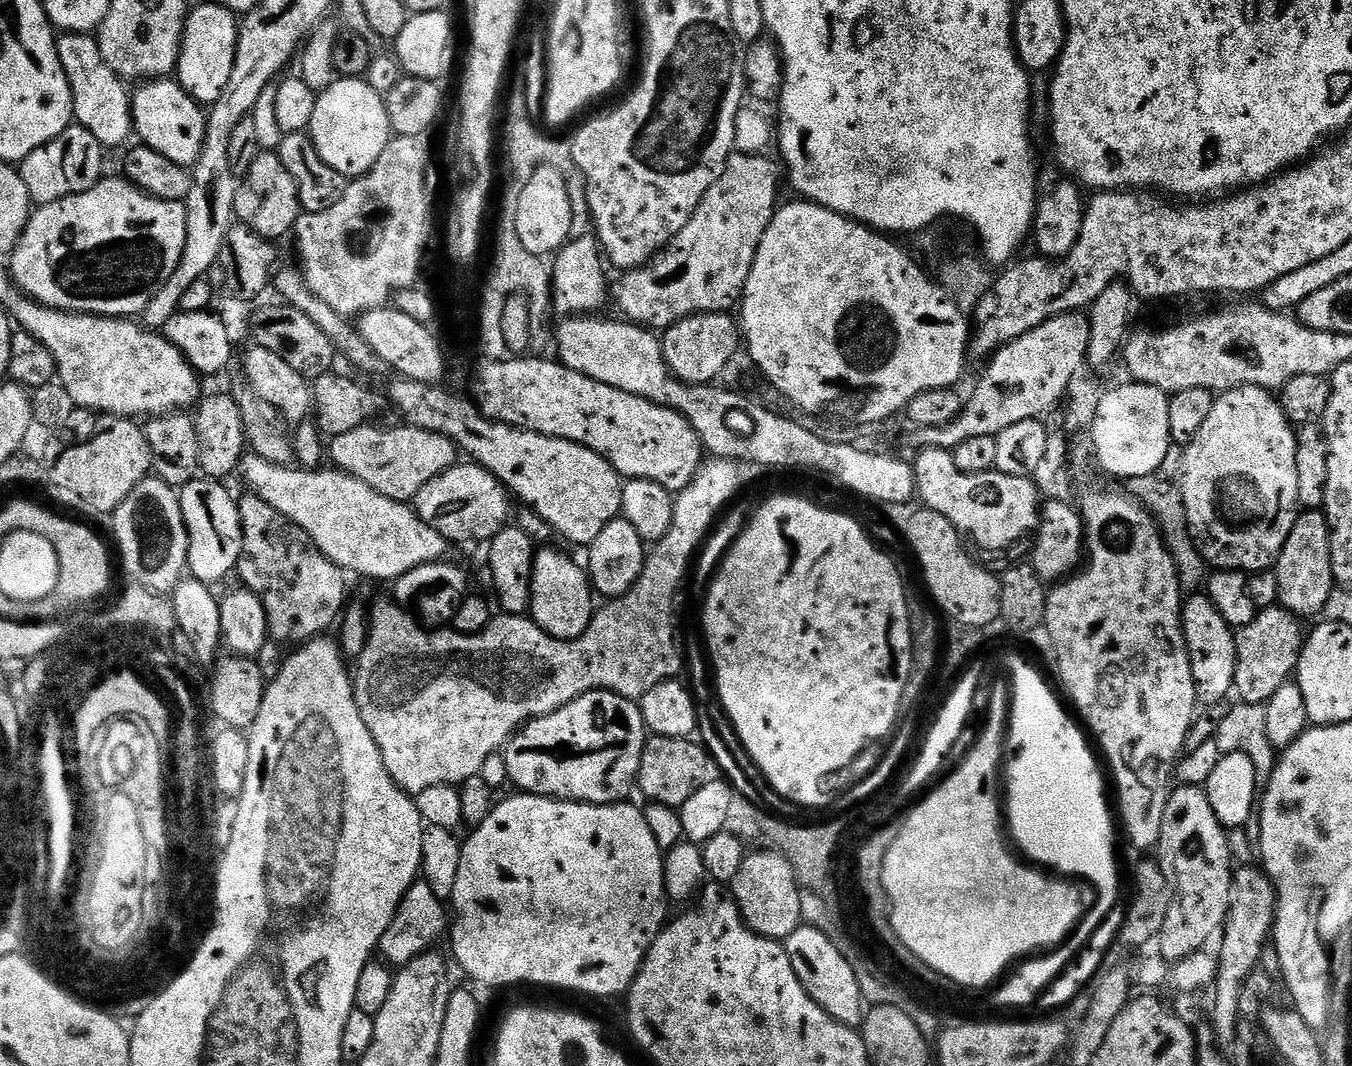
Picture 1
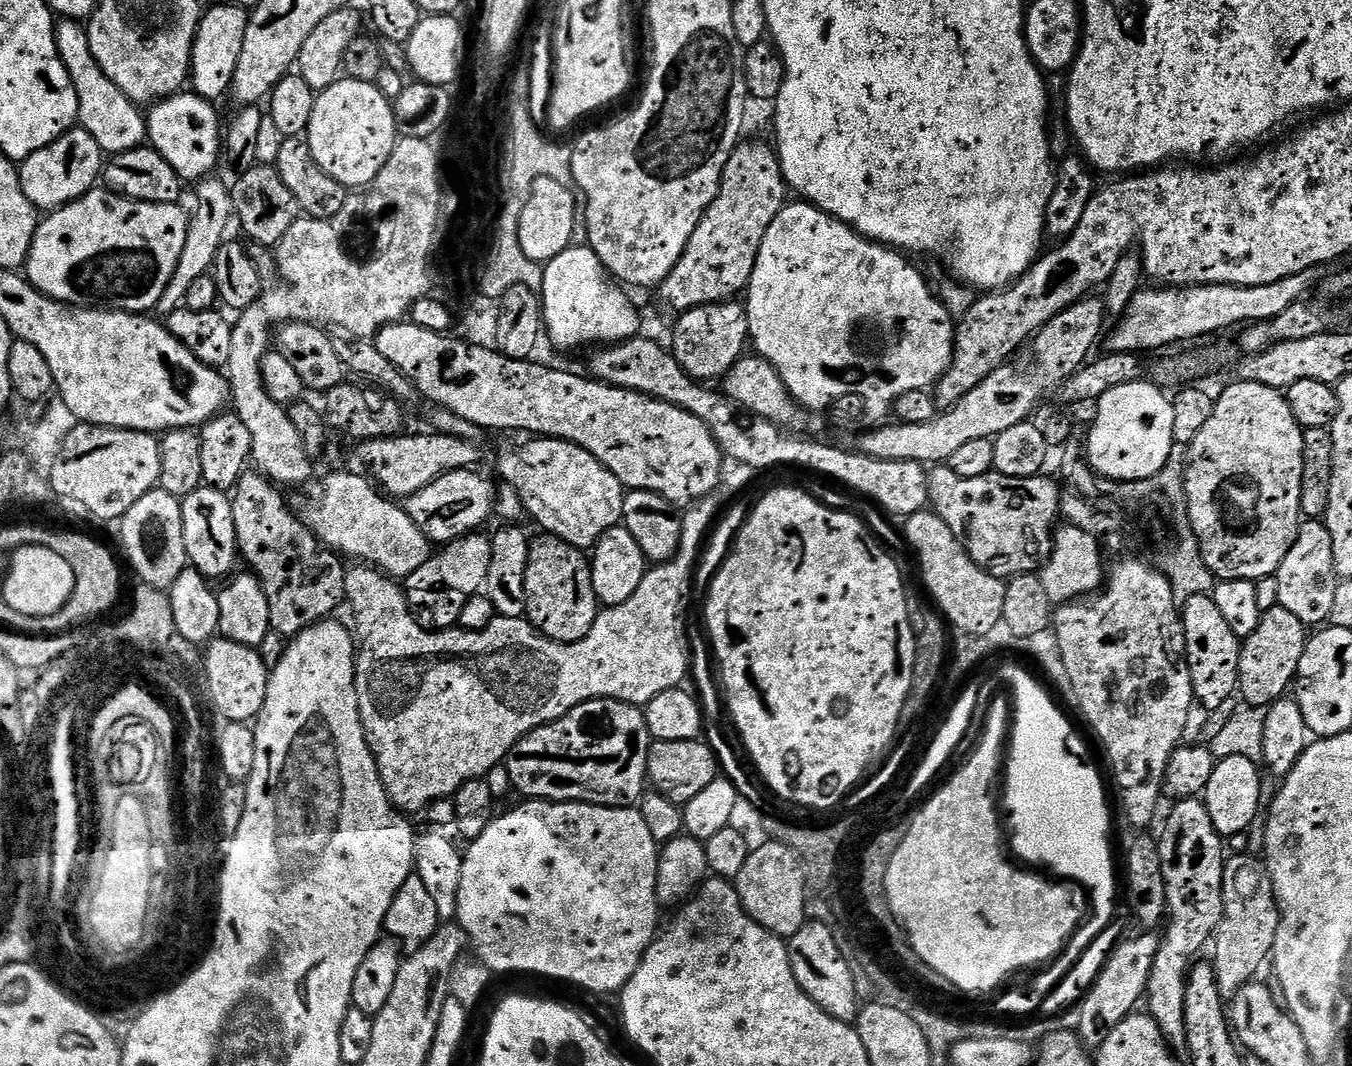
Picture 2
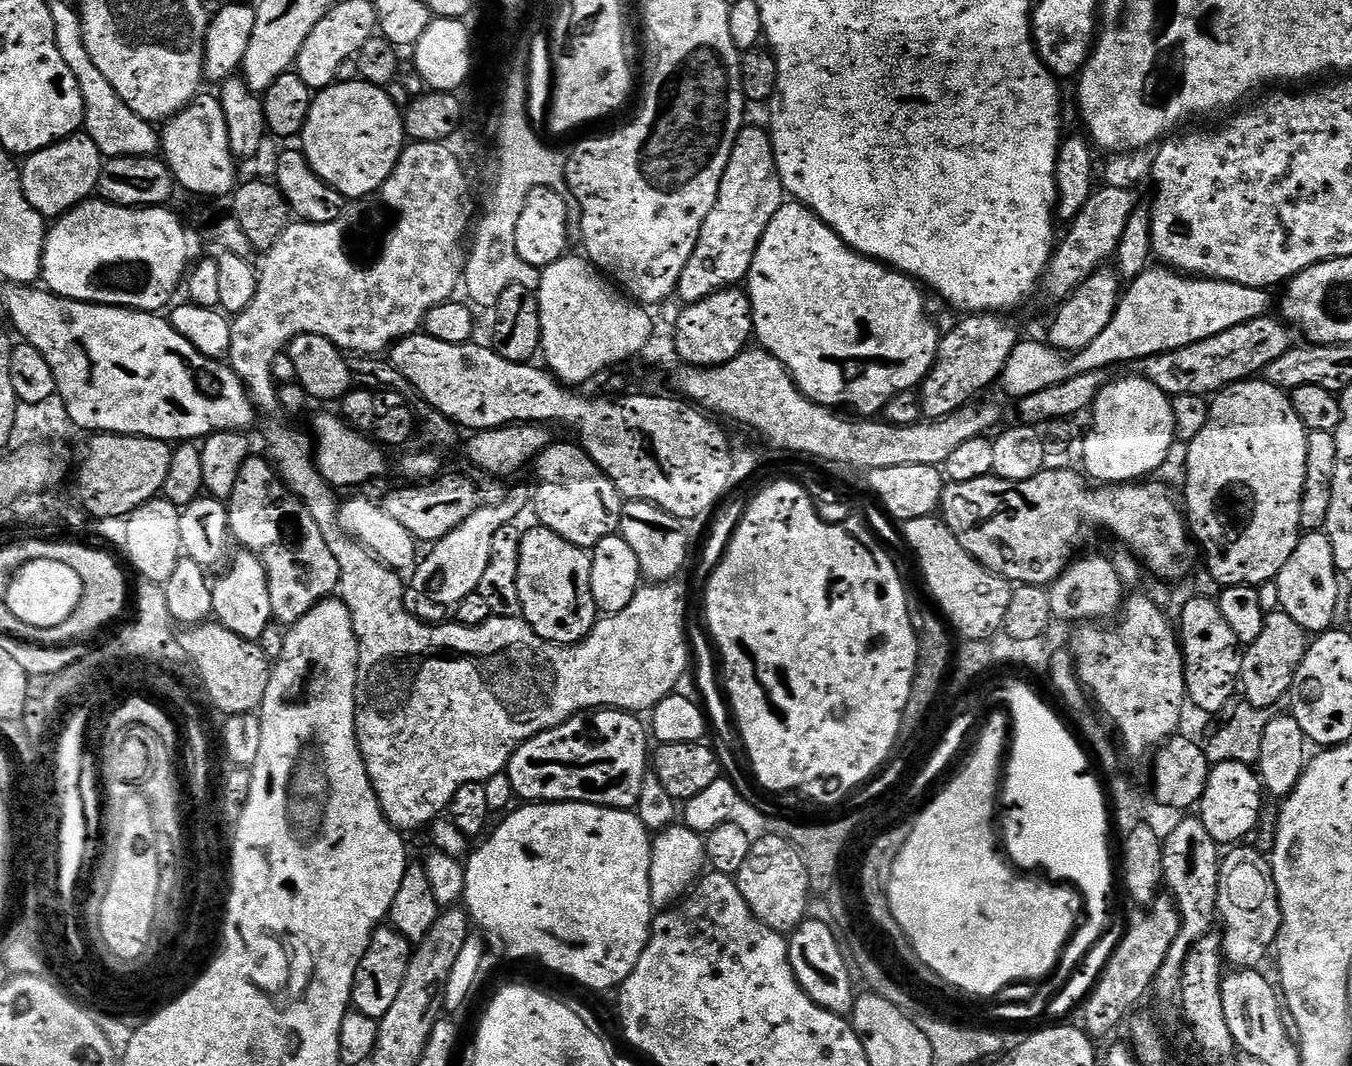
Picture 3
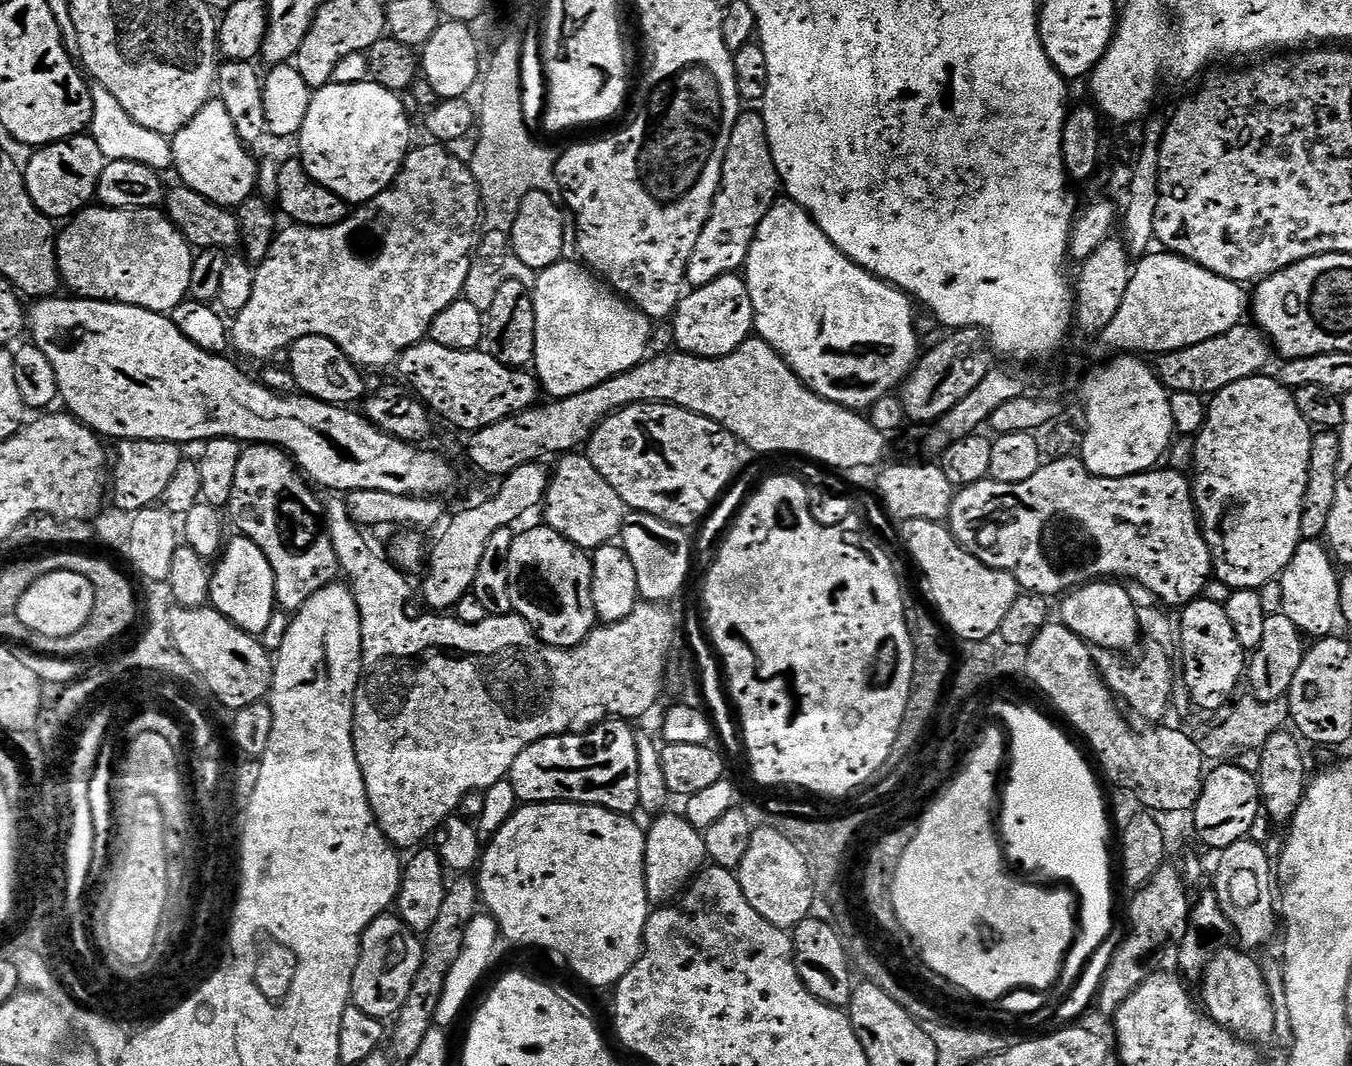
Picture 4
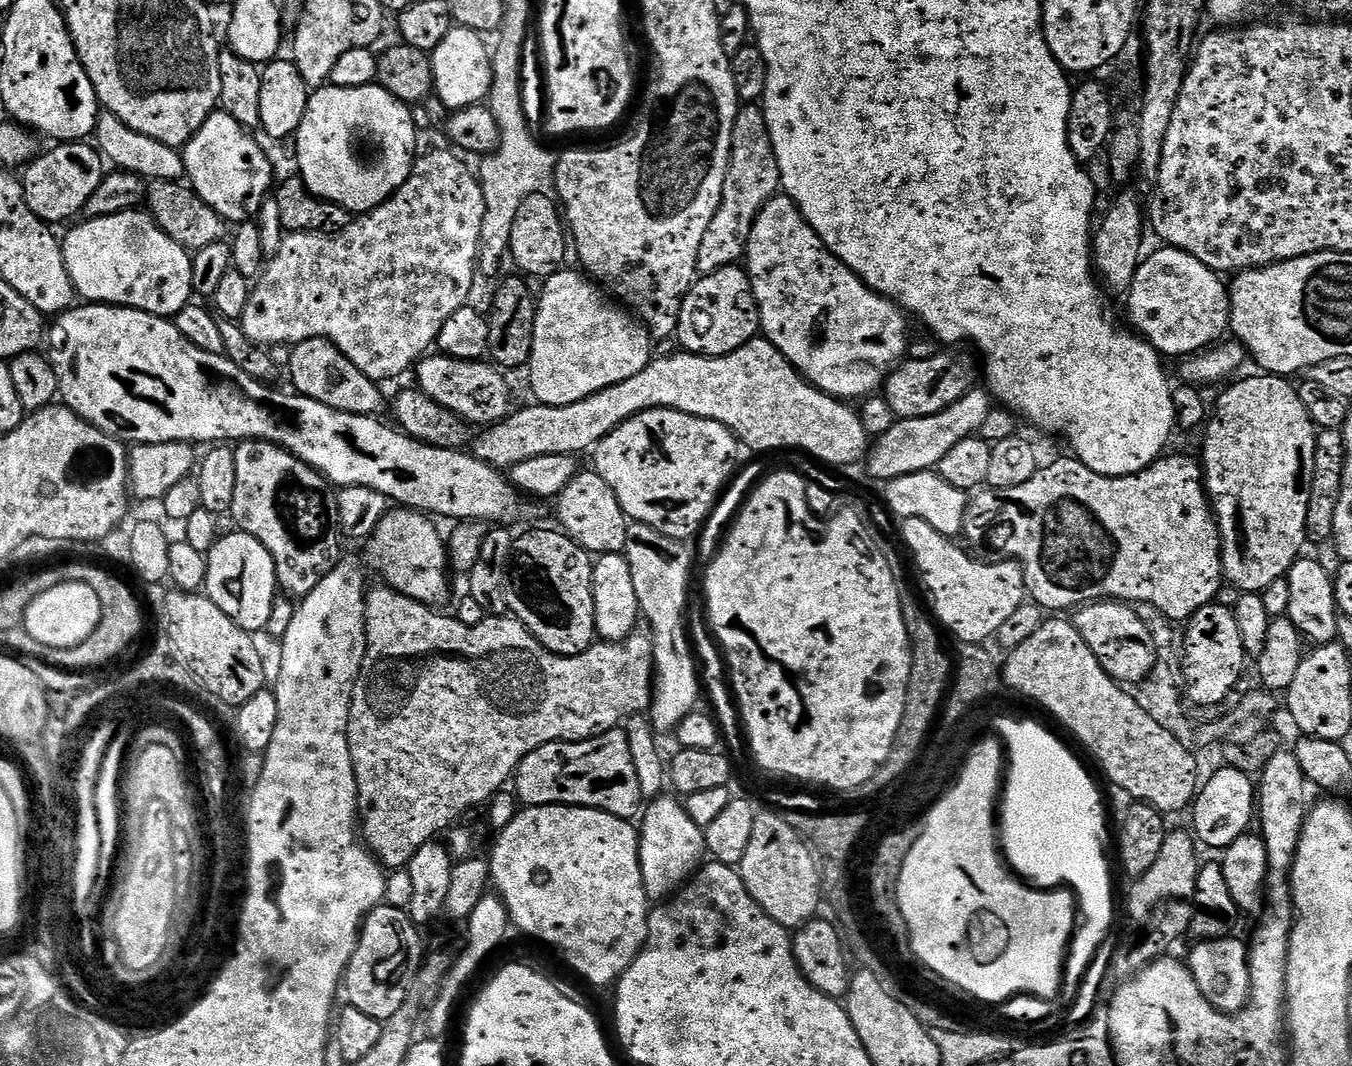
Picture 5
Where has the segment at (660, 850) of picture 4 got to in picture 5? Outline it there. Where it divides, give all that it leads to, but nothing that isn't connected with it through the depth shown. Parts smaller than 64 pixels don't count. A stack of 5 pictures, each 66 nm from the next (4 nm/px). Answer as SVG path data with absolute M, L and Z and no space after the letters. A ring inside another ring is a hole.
M661 794L652 800L643 809L638 824L642 882L652 902L667 901L701 867L706 856L704 830L686 814L683 803L675 795L668 795Z

